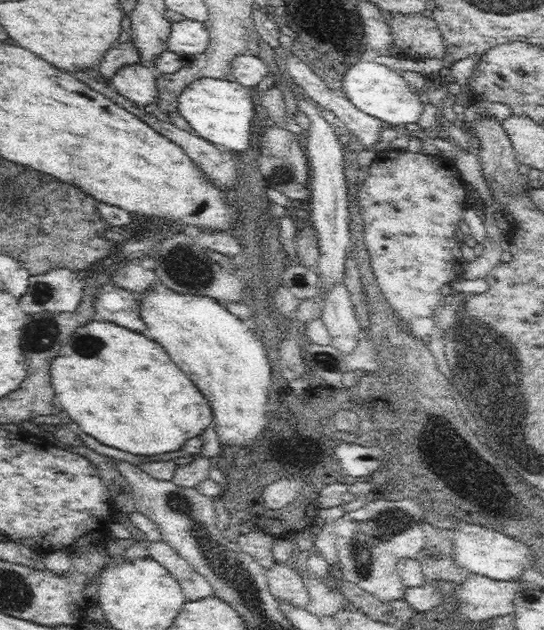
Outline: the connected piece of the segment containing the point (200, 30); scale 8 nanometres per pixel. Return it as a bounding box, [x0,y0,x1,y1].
[167,19,209,56]

